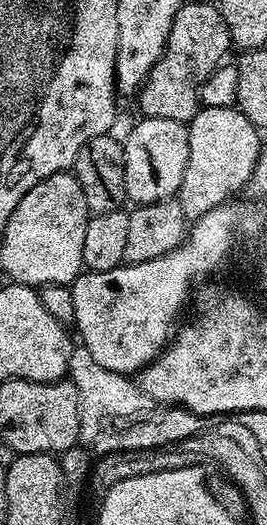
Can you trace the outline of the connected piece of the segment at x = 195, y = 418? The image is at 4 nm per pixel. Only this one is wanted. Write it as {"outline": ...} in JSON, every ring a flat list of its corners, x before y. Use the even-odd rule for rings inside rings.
{"outline":[[81,347,71,348,68,377,74,382,80,403,85,407,81,440,91,454,175,445,178,441,201,433,204,428,204,419,199,413,155,403,139,390,137,384,130,382,129,385,126,382,129,381,127,374,100,367,100,363,96,363,96,359,92,359,92,355]]}

